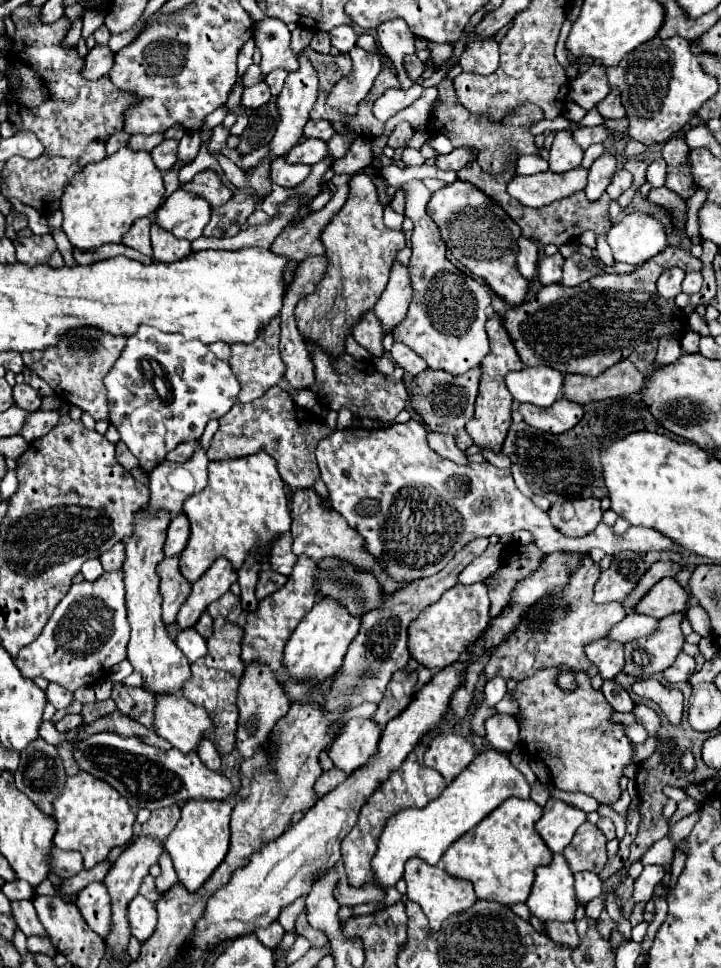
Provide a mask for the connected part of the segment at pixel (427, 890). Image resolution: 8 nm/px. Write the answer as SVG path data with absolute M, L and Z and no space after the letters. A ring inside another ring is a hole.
M410 858L406 862L406 872L404 872L404 880L408 884L408 898L412 902L416 902L422 912L426 914L426 918L430 920L430 928L434 932L440 930L442 922L450 916L450 914L456 914L456 912L462 912L462 910L468 910L474 902L476 902L476 894L470 886L470 882L462 882L462 880L456 880L452 878L450 874L446 874L442 868L438 866L430 866L426 864L424 860L418 860L418 858Z

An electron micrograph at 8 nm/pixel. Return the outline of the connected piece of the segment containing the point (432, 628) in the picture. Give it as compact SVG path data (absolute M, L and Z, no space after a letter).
M456 584L442 594L442 598L428 606L408 628L408 648L420 666L438 672L454 662L470 648L472 642L482 634L490 624L490 600L488 588L484 584L462 586Z

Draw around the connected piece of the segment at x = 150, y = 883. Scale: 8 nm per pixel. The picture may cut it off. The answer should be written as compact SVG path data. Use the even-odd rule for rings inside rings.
M148 874L146 878L144 878L144 882L142 882L142 886L140 886L140 894L144 896L144 898L148 898L150 902L156 902L160 896L158 896L158 890L156 890L156 884L154 884L154 878Z

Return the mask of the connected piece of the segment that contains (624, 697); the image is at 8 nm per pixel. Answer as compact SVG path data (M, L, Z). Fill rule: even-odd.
M606 680L602 686L602 692L616 712L630 712L634 708L630 694L616 680Z

